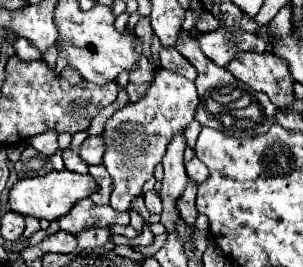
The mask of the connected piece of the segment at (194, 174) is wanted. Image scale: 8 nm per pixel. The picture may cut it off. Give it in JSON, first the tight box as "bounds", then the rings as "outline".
{"bounds":[185,147,209,183],"outline":[[[191,147],[185,149],[185,169],[187,169],[187,175],[193,183],[203,183],[209,177],[207,167],[197,159],[197,155]]]}

